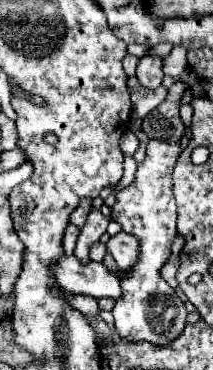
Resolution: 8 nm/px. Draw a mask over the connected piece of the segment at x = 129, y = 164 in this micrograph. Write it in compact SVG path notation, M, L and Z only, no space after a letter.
M133 157L124 158L124 174L120 183L115 187L115 192L118 192L125 187L129 186L134 180L135 173L137 171L137 164Z

